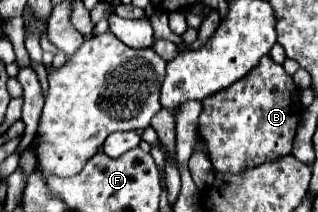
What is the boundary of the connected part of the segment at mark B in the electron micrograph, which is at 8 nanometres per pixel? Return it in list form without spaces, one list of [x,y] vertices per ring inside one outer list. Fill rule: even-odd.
[[[266,55],[254,73],[248,73],[242,81],[230,85],[230,89],[222,89],[214,93],[214,97],[202,101],[198,133],[216,171],[242,173],[242,169],[252,169],[288,155],[292,151],[300,115],[298,87],[284,67]]]

